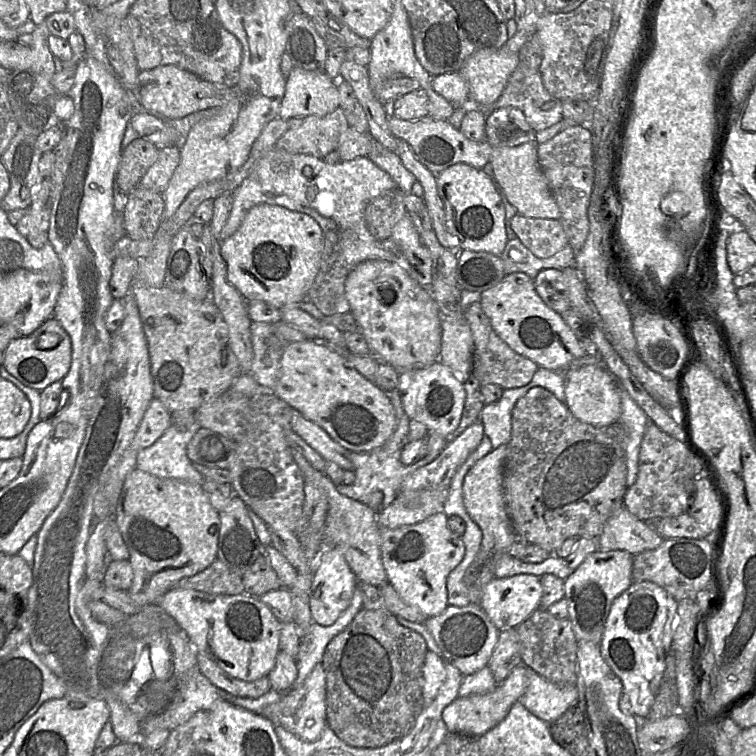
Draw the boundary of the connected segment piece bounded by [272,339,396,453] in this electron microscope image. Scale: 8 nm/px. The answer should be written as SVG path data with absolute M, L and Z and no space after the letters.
M313 339L286 343L279 378L272 392L353 453L366 453L381 447L390 438L396 424L395 410L387 393L361 375L344 356L317 344Z

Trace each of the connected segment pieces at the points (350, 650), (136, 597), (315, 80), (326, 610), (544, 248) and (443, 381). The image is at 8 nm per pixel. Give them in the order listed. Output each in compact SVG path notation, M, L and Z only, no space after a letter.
M362 608L355 615L350 624L329 642L322 657L321 665L326 678L326 725L344 743L358 748L382 747L405 736L412 728L419 711L423 707L422 668L427 651L427 645L422 636L411 629L401 626L397 622L396 616L389 612L386 608L378 610L368 610Z
M134 469L126 478L116 509L116 522L129 550L134 570L130 597L140 606L157 604L184 577L196 575L217 559L220 533L220 513L213 507L201 485L161 478Z
M294 67L286 78L285 94L281 101L278 118L290 120L306 116L326 116L339 107L338 81L331 79L327 73L320 71L309 71Z
M340 548L324 550L318 558L310 589L309 608L313 623L325 627L332 625L349 606L358 583Z
M516 214L510 226L521 243L541 259L555 255L568 244L563 227L557 219L529 218Z
M441 361L422 369L399 371L397 390L409 419L423 423L429 432L447 439L458 427L464 407L465 390L463 384Z

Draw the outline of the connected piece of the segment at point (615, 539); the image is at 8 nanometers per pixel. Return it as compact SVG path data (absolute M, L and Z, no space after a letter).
M621 502L612 511L597 540L600 550L623 550L635 556L657 548L664 538L653 524L637 518Z

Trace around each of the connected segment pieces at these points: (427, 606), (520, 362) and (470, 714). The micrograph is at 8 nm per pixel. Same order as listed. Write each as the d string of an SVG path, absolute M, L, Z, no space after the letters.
M441 511L416 524L396 529L380 527L381 559L388 583L406 604L417 608L428 618L440 615L447 608L445 589L447 577L461 562L465 553L462 538L449 529L447 517Z
M479 302L469 305L463 313L473 337L471 374L480 385L496 384L503 389L519 388L527 385L539 366L532 360L514 352L493 330L489 318Z
M516 666L507 678L490 692L457 697L443 711L442 718L449 733L480 737L498 725L508 714L512 705L525 693L528 685L527 666Z

